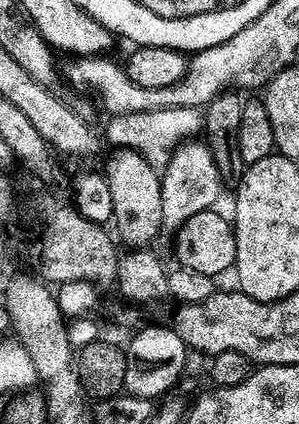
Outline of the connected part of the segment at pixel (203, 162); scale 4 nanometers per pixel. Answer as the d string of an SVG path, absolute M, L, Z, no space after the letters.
M197 140L182 143L173 153L172 160L162 175L163 184L163 224L167 216L185 216L185 221L200 217L201 210L213 209L218 219L231 215L232 197L228 194L225 180L219 177L218 159L210 154L208 148Z

